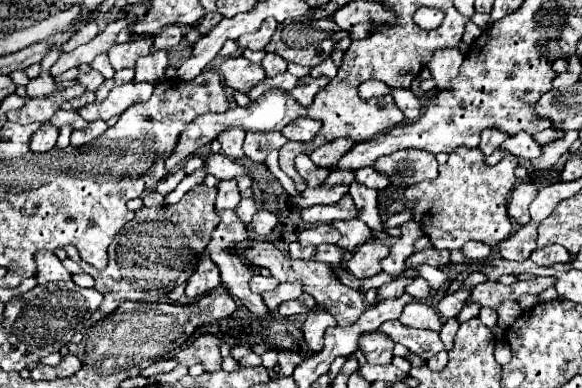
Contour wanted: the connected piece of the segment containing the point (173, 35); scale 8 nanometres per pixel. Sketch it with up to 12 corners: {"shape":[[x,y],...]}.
{"shape":[[177,25],[161,29],[153,37],[155,49],[175,47],[183,39]]}

